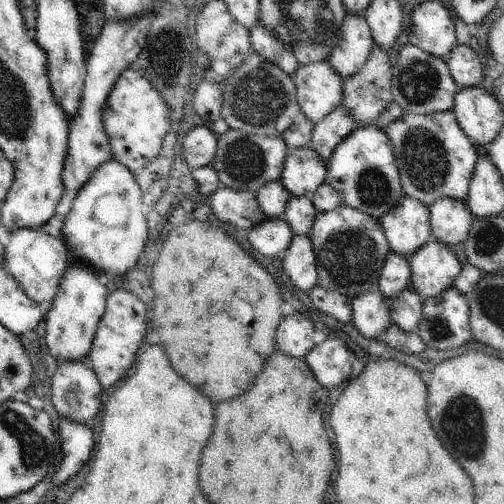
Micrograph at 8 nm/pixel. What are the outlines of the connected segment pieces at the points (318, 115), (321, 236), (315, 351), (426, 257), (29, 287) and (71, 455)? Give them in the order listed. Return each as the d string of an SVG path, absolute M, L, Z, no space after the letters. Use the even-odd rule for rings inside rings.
M326 58L298 66L294 80L301 113L314 124L326 118L342 102L345 79L336 74Z
M343 204L316 215L307 234L316 255L317 284L350 300L378 287L381 267L392 251L380 219Z
M330 336L316 345L305 358L316 380L324 388L334 388L340 382L349 379L352 364L356 360L354 352L348 350L348 346L342 340Z
M433 238L424 246L420 246L420 250L416 250L409 257L411 264L409 288L416 290L426 299L434 298L452 287L463 267L453 249Z
M20 228L11 232L10 242L6 247L6 270L20 284L20 288L37 303L48 306L60 288L60 282L72 264L72 256L61 238L56 238L42 228Z
M59 418L59 432L62 437L63 458L54 474L54 484L64 484L70 476L74 476L92 456L92 448L94 448L92 430L86 424L76 424L72 420Z

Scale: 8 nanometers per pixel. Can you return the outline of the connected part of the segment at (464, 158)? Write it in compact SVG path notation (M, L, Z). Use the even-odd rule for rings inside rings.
M453 109L430 116L410 114L404 110L402 116L384 130L390 138L405 196L416 198L428 207L440 198L467 199L480 155L476 142L460 128Z

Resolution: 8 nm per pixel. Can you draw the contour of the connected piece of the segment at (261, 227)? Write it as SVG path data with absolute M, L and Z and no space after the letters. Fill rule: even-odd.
M278 216L278 218L265 218L252 226L246 238L250 246L260 252L266 258L283 257L293 239L292 228L288 222Z

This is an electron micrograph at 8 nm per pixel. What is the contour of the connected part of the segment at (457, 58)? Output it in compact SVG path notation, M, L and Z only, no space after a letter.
M456 45L449 53L447 62L450 74L461 88L479 86L485 76L483 64L476 52L468 45Z

